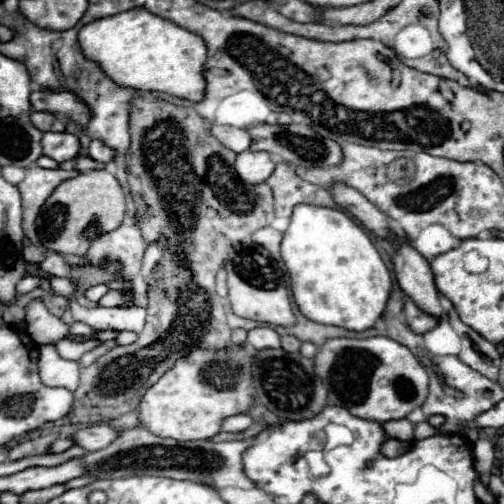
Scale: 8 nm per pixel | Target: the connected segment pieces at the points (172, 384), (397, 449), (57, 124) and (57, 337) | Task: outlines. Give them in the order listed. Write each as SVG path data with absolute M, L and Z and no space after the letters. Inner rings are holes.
M245 345L229 349L193 349L189 355L175 361L173 369L165 371L157 383L153 383L137 405L139 423L143 429L157 437L171 437L175 441L197 441L211 439L221 431L225 417L249 413L255 401L253 389L253 355L247 353Z
M387 439L387 441L381 445L381 455L385 455L385 457L395 457L395 455L401 455L403 451L407 451L407 443L405 443L405 441Z
M33 111L29 119L41 131L65 131L65 123L57 115L47 113L47 111Z
M31 301L27 307L27 327L29 335L39 345L49 345L65 339L69 335L69 327L55 315L47 311L41 301Z

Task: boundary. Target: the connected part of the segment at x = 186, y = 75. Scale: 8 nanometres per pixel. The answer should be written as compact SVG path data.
M145 9L117 13L85 25L79 31L79 43L87 59L101 63L111 79L119 79L119 83L127 83L127 87L165 91L189 101L203 97L203 63L207 59L203 39Z

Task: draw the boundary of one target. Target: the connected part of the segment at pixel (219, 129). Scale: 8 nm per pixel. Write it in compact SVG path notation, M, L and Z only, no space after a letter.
M213 125L211 131L213 131L213 135L215 135L225 147L229 147L229 149L235 151L235 153L247 151L247 149L251 147L251 143L253 143L251 135L249 135L247 131L243 131L243 129L225 127L225 125Z

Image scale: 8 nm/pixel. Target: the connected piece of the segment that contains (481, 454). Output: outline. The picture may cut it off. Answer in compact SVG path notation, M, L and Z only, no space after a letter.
M479 437L473 443L473 455L475 455L477 477L485 487L489 487L489 477L491 477L491 471L493 471L493 465L495 465L495 447L493 447L493 443L489 439Z

